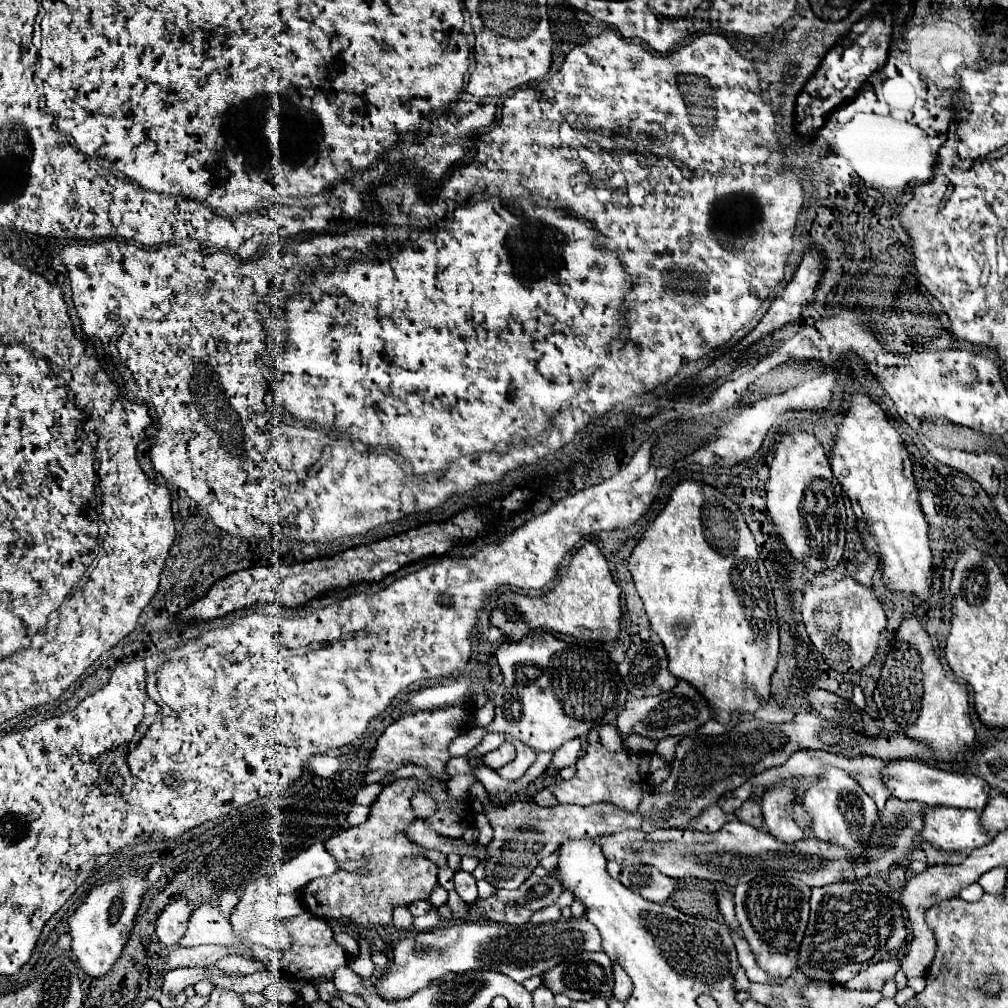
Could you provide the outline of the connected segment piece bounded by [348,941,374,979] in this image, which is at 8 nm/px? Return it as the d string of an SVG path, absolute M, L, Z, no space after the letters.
M360 941L360 955L358 955L356 959L352 959L352 961L348 963L348 967L350 967L356 975L360 975L362 979L370 979L370 977L372 977L372 973L374 973L374 963L372 963L372 959L370 959L370 945L368 945L368 943L362 943L362 941Z

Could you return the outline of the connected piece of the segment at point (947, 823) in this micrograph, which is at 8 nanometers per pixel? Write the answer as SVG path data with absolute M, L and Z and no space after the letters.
M952 807L928 809L922 837L940 849L966 853L994 841L994 835L980 825L980 813Z

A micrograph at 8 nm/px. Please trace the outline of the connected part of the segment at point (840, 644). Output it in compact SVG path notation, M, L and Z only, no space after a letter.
M844 577L830 587L806 587L802 619L814 647L838 673L858 673L866 667L874 659L880 633L886 627L886 611L872 587L852 577Z

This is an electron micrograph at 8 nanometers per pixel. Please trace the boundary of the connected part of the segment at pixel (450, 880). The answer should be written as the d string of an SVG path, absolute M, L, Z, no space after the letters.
M444 865L438 869L438 883L444 887L444 889L452 889L454 887L454 871Z

